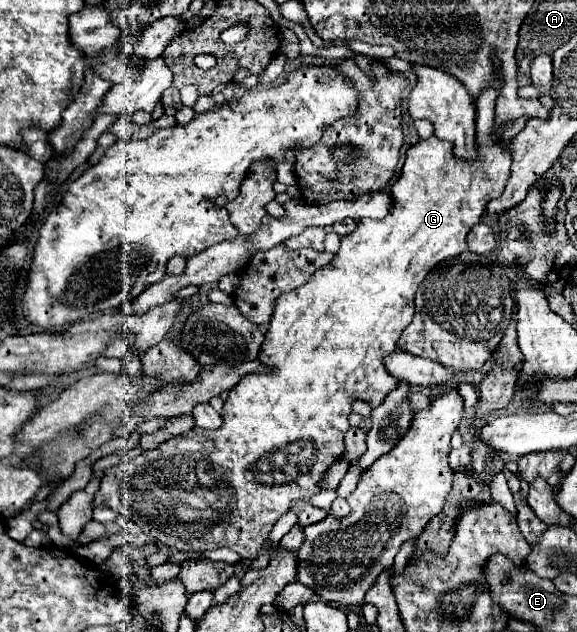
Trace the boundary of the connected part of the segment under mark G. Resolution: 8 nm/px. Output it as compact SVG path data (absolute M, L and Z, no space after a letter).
M495 58L493 62L495 62L495 80L489 86L485 86L479 92L479 96L475 96L475 108L477 108L477 114L475 114L477 158L473 162L459 160L453 154L453 144L451 142L443 142L437 136L429 136L427 140L419 140L417 144L413 144L407 150L407 158L405 158L401 176L391 186L391 192L389 192L391 198L393 198L391 212L383 220L369 220L369 218L359 220L355 232L341 240L341 248L335 254L335 258L331 260L331 264L319 268L311 276L311 280L307 284L303 284L303 286L283 294L275 302L275 310L273 310L273 316L271 316L271 322L269 322L269 330L265 332L265 342L263 342L261 352L259 352L259 360L263 364L273 366L275 372L243 376L239 380L239 384L235 384L229 390L229 398L225 400L225 406L223 406L223 420L225 422L223 422L223 426L219 430L193 428L189 434L179 436L179 438L171 438L171 440L159 444L155 450L143 452L135 460L127 460L127 462L121 462L121 464L113 466L113 468L107 468L105 476L101 478L101 488L95 494L95 498L93 498L93 506L95 508L113 508L115 512L127 514L129 518L133 518L143 528L143 532L155 536L159 540L159 544L163 544L163 546L179 548L179 550L211 550L211 548L223 548L225 546L225 548L231 548L233 552L237 552L239 556L251 560L251 558L255 558L263 550L263 542L267 540L273 524L277 522L277 518L281 514L285 514L289 510L289 504L293 500L309 500L313 494L319 492L319 480L321 480L323 472L333 462L337 462L337 458L345 450L343 438L345 438L345 432L349 430L347 416L351 414L351 398L359 398L359 400L363 400L363 402L367 402L371 406L379 406L385 400L387 392L395 390L397 384L399 384L397 378L391 378L391 374L385 370L383 358L395 350L395 344L397 344L401 332L413 320L413 312L415 312L413 298L415 298L417 286L421 284L421 280L425 280L427 272L435 264L439 264L445 258L453 258L453 256L457 256L457 254L467 250L465 236L469 234L469 230L475 224L481 222L481 216L483 216L485 206L489 204L489 200L493 200L495 196L499 196L499 192L503 192L503 184L507 182L507 172L509 172L509 166L511 166L511 152L507 152L507 142L501 140L501 136L499 136L499 132L495 128L495 102L497 102L497 98L501 94L501 88L505 84L505 80L503 80L503 74L499 72L499 60Z

